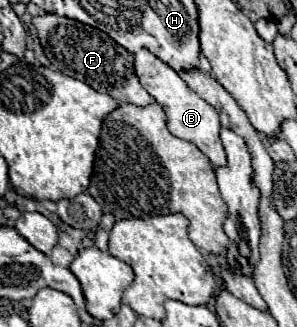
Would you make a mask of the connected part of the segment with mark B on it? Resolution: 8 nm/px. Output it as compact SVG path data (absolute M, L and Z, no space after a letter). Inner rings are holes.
M142 49L134 55L134 69L136 75L140 79L140 83L144 85L144 89L160 103L160 107L164 109L166 117L168 117L168 131L180 139L186 139L190 143L194 143L210 161L212 165L224 165L226 157L224 157L224 147L220 143L220 115L212 109L212 105L208 105L202 97L198 97L182 79L180 75L168 67L164 61L160 61L156 55L152 55L148 49Z

